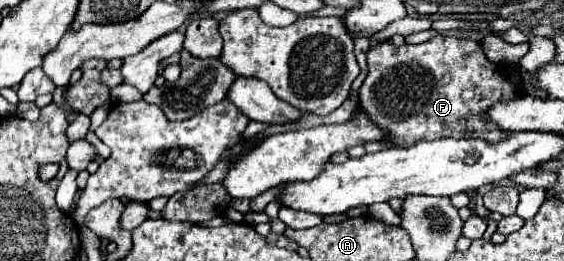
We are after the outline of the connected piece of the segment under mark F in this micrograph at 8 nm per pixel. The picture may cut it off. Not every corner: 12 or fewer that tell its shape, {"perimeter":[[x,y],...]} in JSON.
{"perimeter":[[480,42],[366,52],[360,106],[418,140],[502,138],[462,122],[514,98]]}

